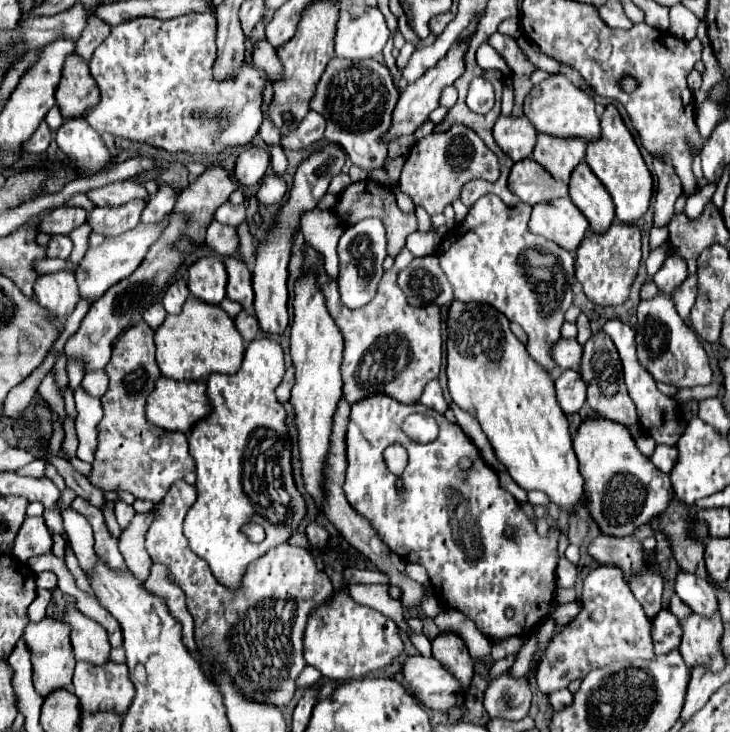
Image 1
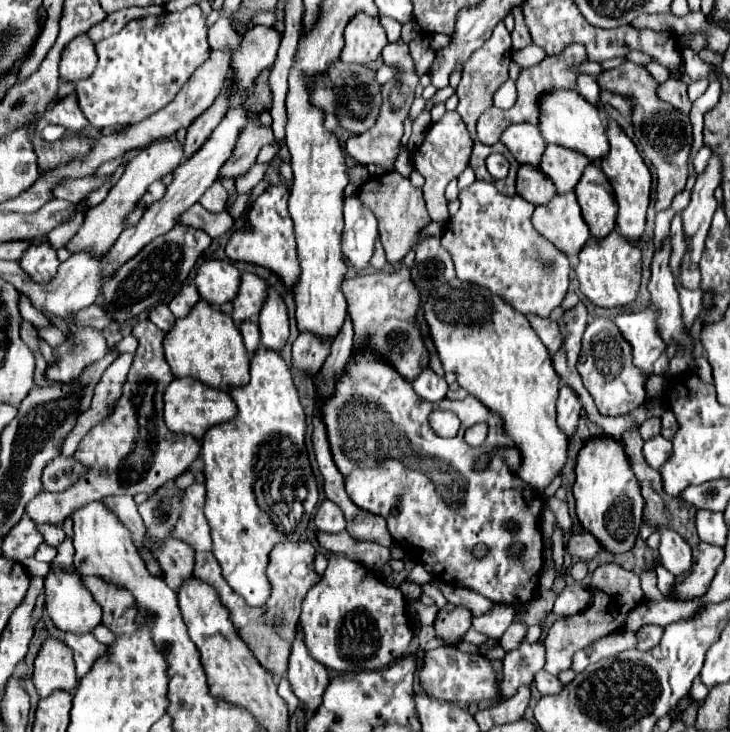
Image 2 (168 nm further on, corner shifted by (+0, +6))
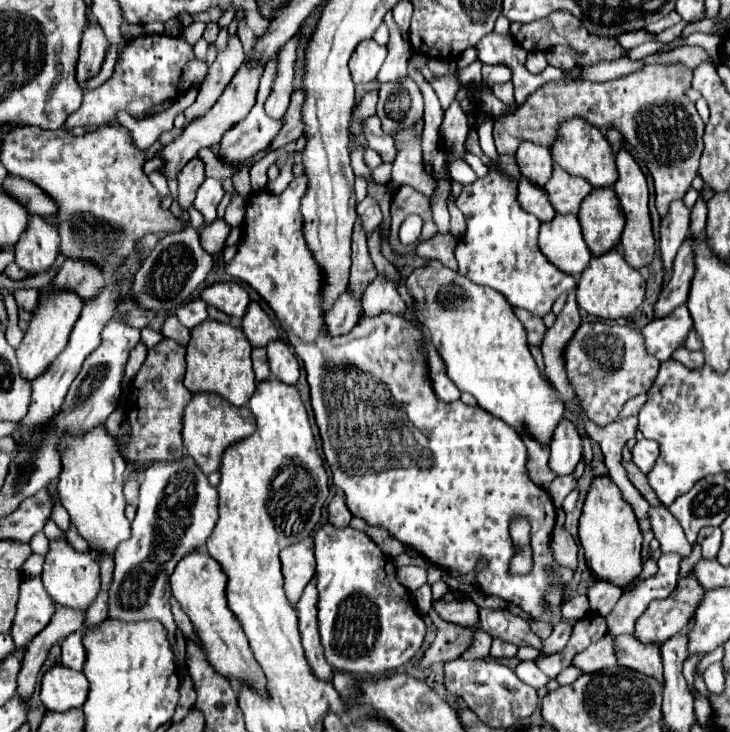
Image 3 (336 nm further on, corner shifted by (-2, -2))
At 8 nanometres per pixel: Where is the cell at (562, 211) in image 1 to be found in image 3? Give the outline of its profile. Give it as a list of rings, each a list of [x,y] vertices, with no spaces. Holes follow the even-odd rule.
[[[558,213],[552,221],[542,223],[538,241],[548,261],[568,275],[580,275],[592,259],[592,253],[582,239],[578,217],[574,213]]]

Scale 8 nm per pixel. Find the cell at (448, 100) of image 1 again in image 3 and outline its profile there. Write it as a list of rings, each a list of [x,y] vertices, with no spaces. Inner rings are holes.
[[[469,47],[461,53],[460,57],[456,59],[458,69],[463,69],[473,63],[477,59],[477,51],[474,47]]]

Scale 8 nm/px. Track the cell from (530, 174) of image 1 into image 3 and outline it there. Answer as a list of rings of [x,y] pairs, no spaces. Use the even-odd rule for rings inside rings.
[[[520,177],[518,181],[518,203],[532,215],[536,215],[540,221],[552,221],[556,211],[552,209],[552,203],[548,201],[548,195],[538,185],[532,185],[526,177]]]

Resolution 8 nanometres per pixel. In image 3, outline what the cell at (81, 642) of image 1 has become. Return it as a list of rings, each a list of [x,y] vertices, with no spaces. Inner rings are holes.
[[[54,541],[50,543],[50,551],[46,555],[42,583],[56,605],[86,613],[96,599],[96,593],[100,593],[100,565],[92,559],[90,553],[74,551],[68,541]]]

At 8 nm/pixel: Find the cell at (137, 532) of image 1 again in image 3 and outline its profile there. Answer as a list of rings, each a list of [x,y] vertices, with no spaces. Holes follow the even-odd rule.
[[[192,393],[192,401],[184,407],[184,417],[182,417],[184,449],[196,461],[196,465],[200,465],[204,475],[218,471],[224,449],[248,437],[250,433],[254,433],[254,429],[256,429],[256,423],[246,405],[234,407],[216,393]]]

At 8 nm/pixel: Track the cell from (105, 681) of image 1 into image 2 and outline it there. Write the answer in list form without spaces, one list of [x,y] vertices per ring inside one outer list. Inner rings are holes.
[[[62,633],[60,641],[64,645],[68,645],[72,649],[72,653],[74,653],[78,679],[82,679],[90,671],[94,661],[102,653],[106,653],[106,645],[98,643],[92,633]]]

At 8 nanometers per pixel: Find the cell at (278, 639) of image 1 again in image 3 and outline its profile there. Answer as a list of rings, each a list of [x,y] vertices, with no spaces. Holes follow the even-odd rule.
[[[312,537],[286,547],[280,553],[280,561],[284,575],[284,591],[290,605],[296,609],[296,603],[300,601],[300,593],[304,591],[304,587],[308,585],[308,581],[314,577],[316,571]]]

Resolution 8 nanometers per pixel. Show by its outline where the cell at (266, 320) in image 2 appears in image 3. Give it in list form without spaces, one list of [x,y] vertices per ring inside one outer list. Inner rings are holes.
[[[280,339],[280,341],[272,341],[272,345],[266,345],[266,349],[268,349],[268,361],[270,361],[272,375],[284,383],[296,385],[298,375],[300,375],[298,371],[300,365],[298,365],[298,359],[292,347]]]

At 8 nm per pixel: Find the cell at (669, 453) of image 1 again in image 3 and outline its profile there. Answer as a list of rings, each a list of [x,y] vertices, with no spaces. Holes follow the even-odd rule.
[[[640,439],[632,449],[632,459],[642,473],[648,473],[652,469],[658,455],[660,455],[660,445],[656,445],[656,441],[652,439]]]

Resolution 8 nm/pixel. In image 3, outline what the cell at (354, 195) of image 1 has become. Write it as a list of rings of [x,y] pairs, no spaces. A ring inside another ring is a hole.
[[[402,185],[398,187],[398,191],[394,193],[392,197],[392,231],[390,231],[390,247],[394,253],[398,255],[404,255],[406,253],[406,247],[402,247],[400,239],[398,239],[398,229],[402,225],[402,221],[408,217],[408,215],[420,215],[426,225],[422,227],[422,235],[420,235],[420,241],[426,241],[430,237],[434,237],[438,231],[436,231],[436,225],[432,221],[432,213],[430,213],[430,201],[428,197],[416,193],[416,189],[412,189],[410,185]]]

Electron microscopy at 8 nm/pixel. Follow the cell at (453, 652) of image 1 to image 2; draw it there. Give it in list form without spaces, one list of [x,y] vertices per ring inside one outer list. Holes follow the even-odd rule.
[[[446,603],[436,615],[436,635],[444,639],[446,645],[458,645],[464,633],[470,629],[472,613],[462,605]]]

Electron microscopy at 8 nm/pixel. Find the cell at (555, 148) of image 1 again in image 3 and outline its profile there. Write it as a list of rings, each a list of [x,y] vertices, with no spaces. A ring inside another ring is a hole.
[[[554,165],[552,177],[548,185],[544,185],[544,191],[548,193],[558,213],[578,213],[578,207],[582,199],[592,191],[592,185],[588,185],[588,181],[584,181],[582,177],[570,175],[568,171],[560,169],[560,165]]]

